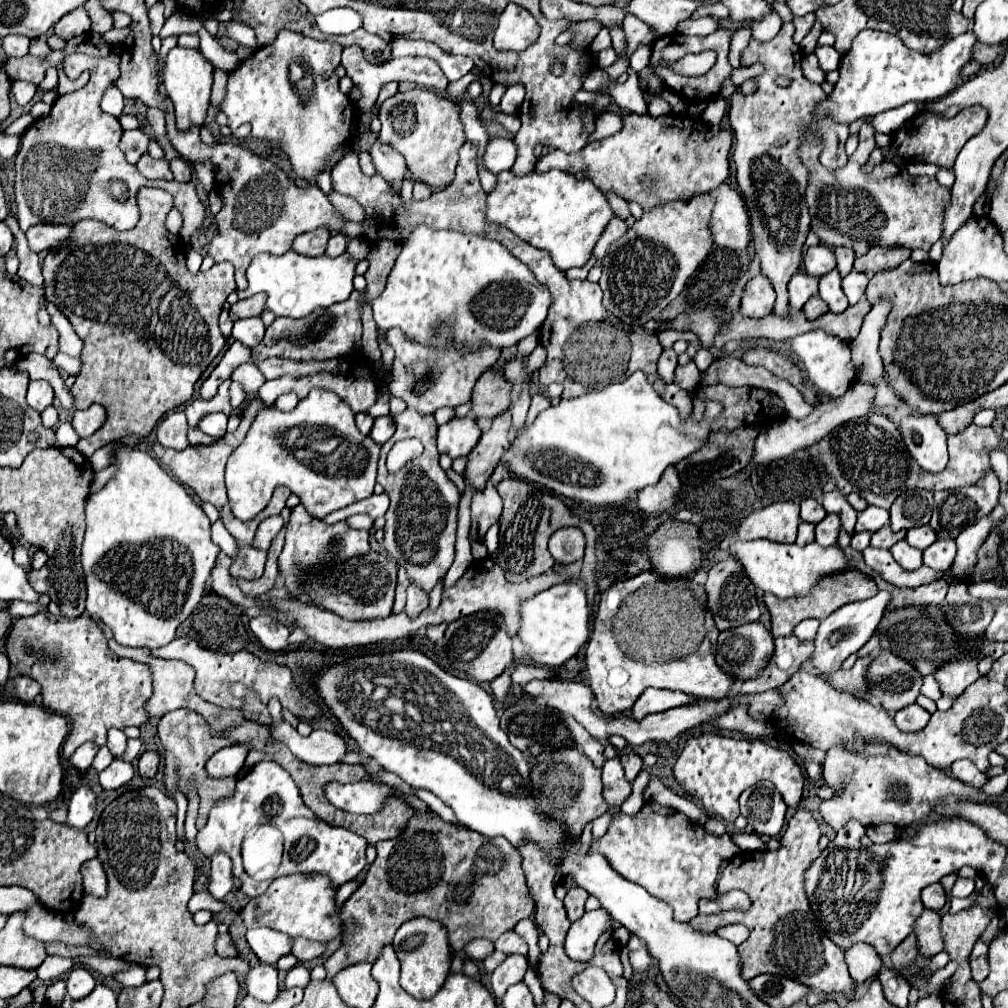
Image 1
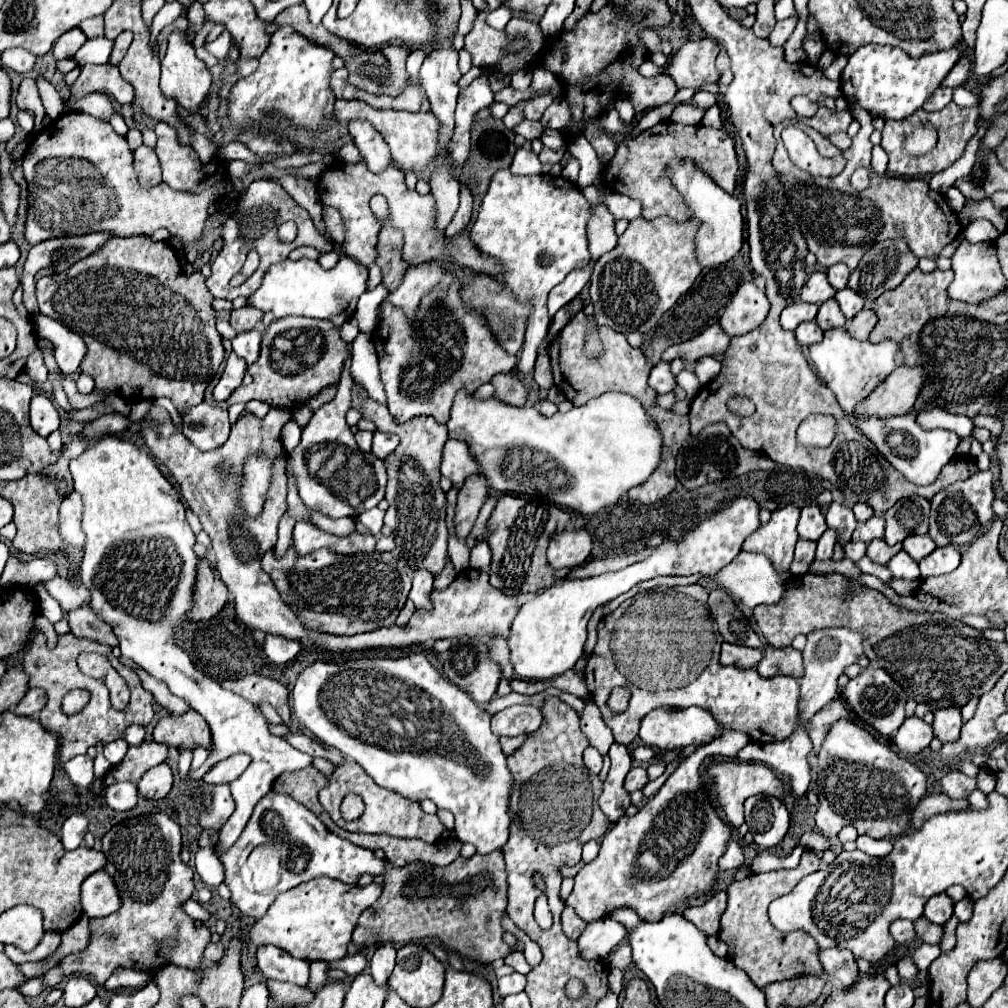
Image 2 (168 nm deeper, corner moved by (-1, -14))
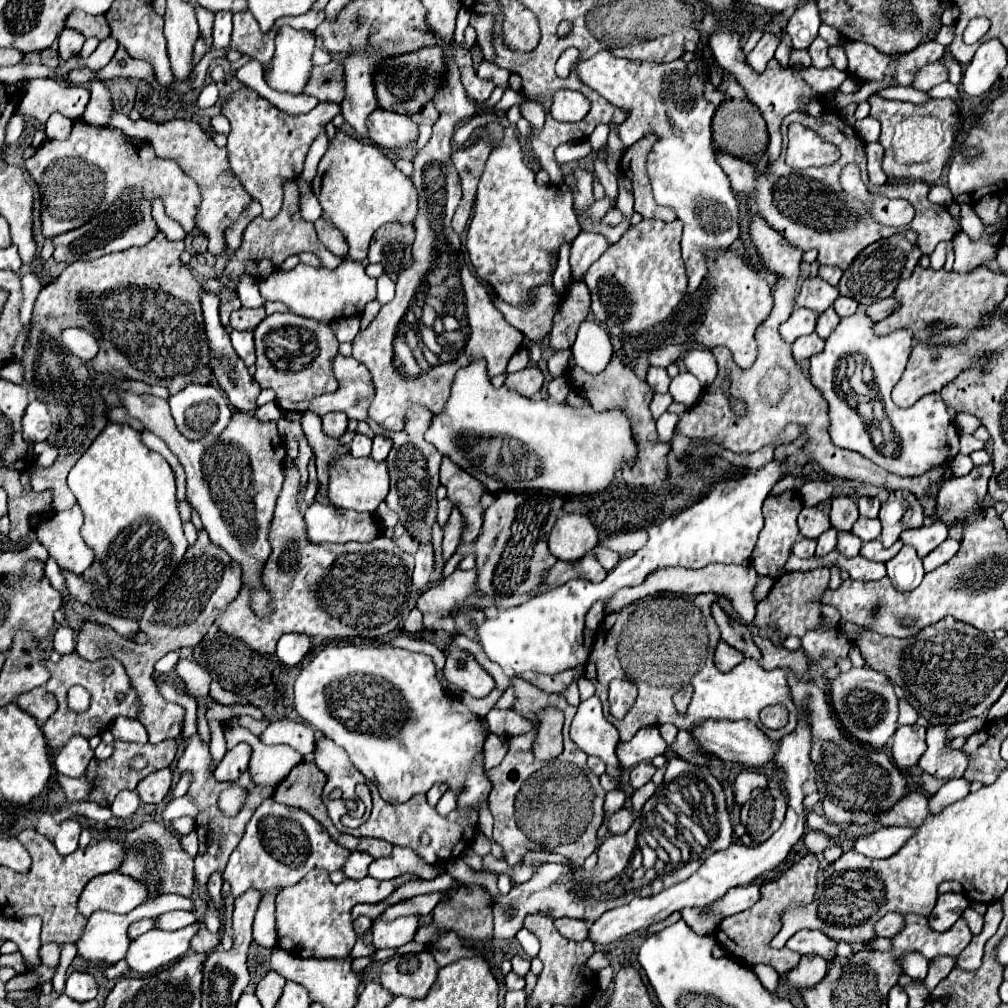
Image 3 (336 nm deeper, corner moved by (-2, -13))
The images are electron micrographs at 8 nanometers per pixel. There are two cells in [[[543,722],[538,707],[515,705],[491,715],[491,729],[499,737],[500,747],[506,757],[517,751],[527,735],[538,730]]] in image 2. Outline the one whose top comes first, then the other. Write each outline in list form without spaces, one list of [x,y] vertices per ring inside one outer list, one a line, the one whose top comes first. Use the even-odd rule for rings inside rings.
[[[515,705],[491,715],[491,729],[498,737],[516,737],[532,734],[543,722],[538,707]]]
[[[521,734],[520,736],[516,737],[499,737],[500,747],[503,754],[508,757],[510,754],[517,751],[518,747],[524,743],[526,737],[527,734]]]

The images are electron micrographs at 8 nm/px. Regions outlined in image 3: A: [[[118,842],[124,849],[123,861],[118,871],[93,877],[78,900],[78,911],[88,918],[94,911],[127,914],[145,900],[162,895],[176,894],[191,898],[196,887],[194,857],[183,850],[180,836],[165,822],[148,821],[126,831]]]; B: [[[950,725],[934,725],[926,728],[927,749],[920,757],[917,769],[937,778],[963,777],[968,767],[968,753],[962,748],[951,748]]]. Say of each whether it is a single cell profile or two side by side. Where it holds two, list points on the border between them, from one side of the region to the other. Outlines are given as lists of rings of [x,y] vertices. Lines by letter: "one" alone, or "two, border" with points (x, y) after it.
A: two, border (117, 871), (140, 881), (147, 888), (147, 898)
B: one

